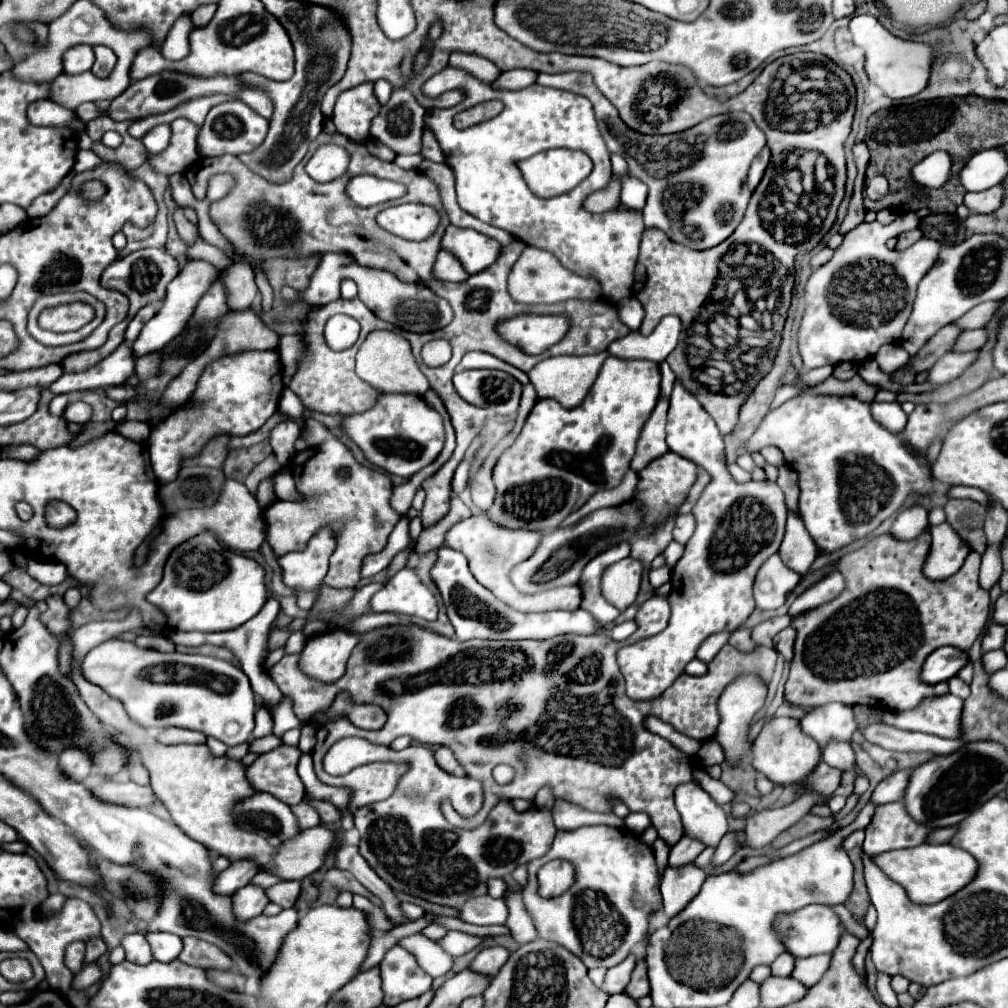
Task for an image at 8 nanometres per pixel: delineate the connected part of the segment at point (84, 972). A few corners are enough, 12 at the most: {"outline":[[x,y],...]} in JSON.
{"outline":[[95,963],[73,977],[71,989],[91,987],[101,977]]}

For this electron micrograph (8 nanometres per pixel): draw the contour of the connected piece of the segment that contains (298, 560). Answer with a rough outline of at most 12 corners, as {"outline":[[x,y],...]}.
{"outline":[[321,529],[303,551],[279,559],[283,583],[310,610],[327,573],[333,535]]}

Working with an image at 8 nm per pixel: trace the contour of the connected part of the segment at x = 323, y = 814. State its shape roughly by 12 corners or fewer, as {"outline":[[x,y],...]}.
{"outline":[[327,801],[305,803],[319,813],[321,821],[341,821],[341,813]]}

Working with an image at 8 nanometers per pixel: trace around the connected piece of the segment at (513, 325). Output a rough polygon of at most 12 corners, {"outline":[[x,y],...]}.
{"outline":[[517,315],[497,331],[529,355],[567,333],[561,315]]}

